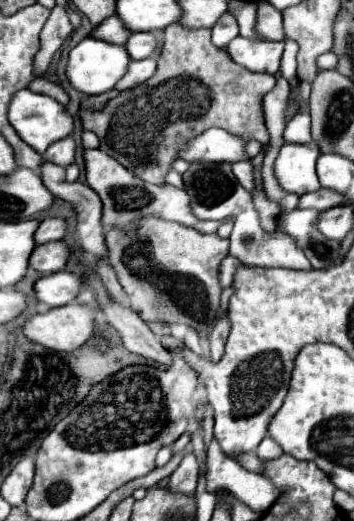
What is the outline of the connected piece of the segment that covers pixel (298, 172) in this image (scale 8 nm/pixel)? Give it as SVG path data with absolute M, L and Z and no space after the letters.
M284 143L276 163L274 173L280 185L286 191L304 195L308 191L320 189L320 181L316 175L316 159L320 157L320 149L314 143Z

